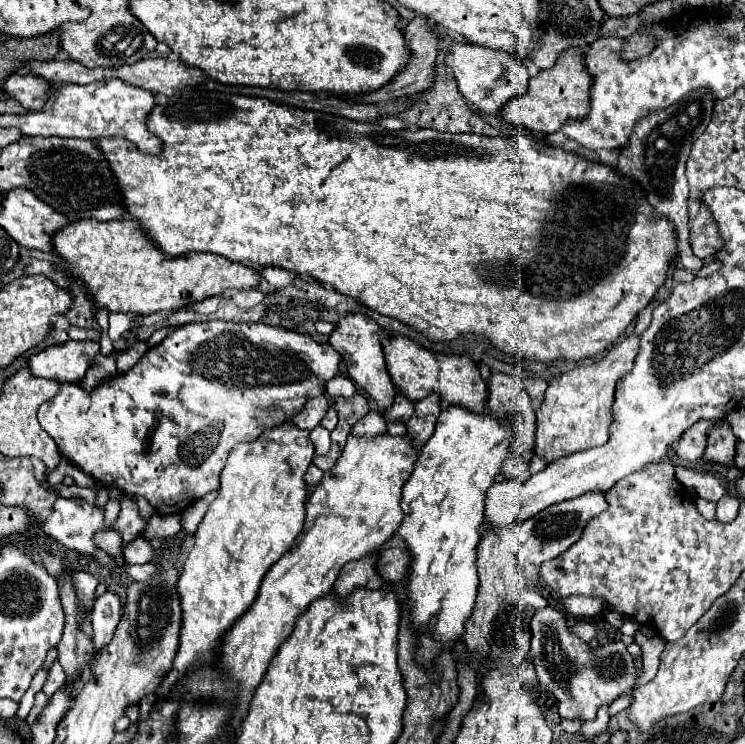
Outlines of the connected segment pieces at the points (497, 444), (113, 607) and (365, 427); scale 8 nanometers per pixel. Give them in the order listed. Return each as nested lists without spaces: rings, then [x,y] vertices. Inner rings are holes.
[[[448,405],[436,423],[434,435],[420,449],[414,473],[404,485],[402,509],[404,521],[398,529],[398,535],[404,539],[406,547],[412,553],[410,563],[410,581],[408,581],[408,607],[412,625],[420,629],[418,637],[418,655],[416,661],[424,667],[434,665],[434,657],[442,647],[452,647],[458,637],[464,635],[464,623],[470,617],[470,611],[476,601],[478,589],[478,567],[476,567],[476,547],[480,543],[480,525],[484,521],[484,503],[486,491],[494,483],[496,475],[502,473],[502,463],[510,457],[510,443],[514,441],[514,425],[504,419],[494,417],[490,411],[474,413],[460,405]]]
[[[106,591],[104,597],[98,597],[94,603],[94,609],[90,613],[92,627],[94,627],[94,645],[102,649],[112,639],[112,633],[122,617],[122,605],[120,597],[116,593]]]
[[[372,411],[368,413],[362,421],[358,421],[352,429],[352,435],[366,435],[366,437],[372,437],[376,433],[382,433],[386,431],[386,419],[382,413],[378,411]]]

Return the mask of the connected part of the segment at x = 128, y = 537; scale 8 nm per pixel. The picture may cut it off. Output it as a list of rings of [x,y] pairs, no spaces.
[[[122,497],[120,505],[122,505],[122,511],[120,511],[120,517],[118,517],[114,529],[120,531],[122,537],[124,537],[124,543],[128,543],[128,541],[132,541],[134,537],[140,535],[146,521],[142,517],[138,517],[138,507],[136,507],[134,499]]]

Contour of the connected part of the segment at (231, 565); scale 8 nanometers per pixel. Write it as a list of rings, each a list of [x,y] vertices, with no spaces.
[[[286,421],[286,425],[278,425],[276,429],[266,429],[266,433],[262,433],[256,441],[240,443],[232,449],[220,475],[218,497],[212,501],[208,513],[198,525],[198,531],[194,533],[194,547],[184,561],[184,569],[178,579],[178,593],[184,611],[180,649],[166,681],[156,689],[158,697],[168,697],[170,685],[176,683],[196,661],[206,663],[208,659],[212,659],[212,653],[216,653],[216,647],[220,645],[222,633],[228,631],[236,617],[240,617],[244,609],[254,603],[266,571],[290,549],[290,545],[302,531],[304,501],[308,495],[304,475],[312,457],[314,445],[310,441],[310,431],[298,429],[292,421]]]

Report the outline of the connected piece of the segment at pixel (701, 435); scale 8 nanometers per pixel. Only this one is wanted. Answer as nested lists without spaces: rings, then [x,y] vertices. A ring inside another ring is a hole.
[[[698,421],[698,425],[692,425],[690,429],[686,429],[686,433],[682,433],[678,447],[676,447],[676,455],[682,461],[698,461],[704,455],[706,449],[706,431],[712,427],[712,421]]]

